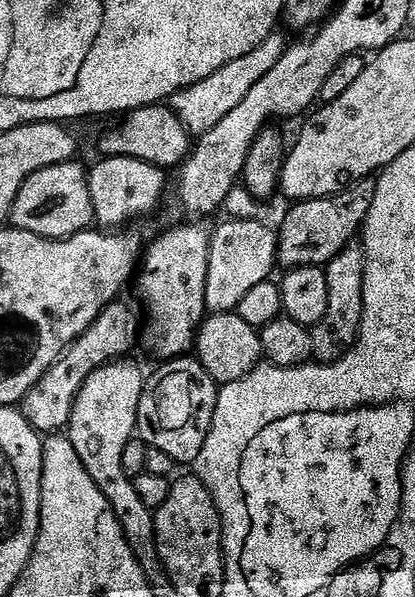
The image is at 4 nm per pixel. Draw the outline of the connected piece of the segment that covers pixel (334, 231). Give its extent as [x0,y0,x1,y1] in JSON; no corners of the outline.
[276,178,376,269]

